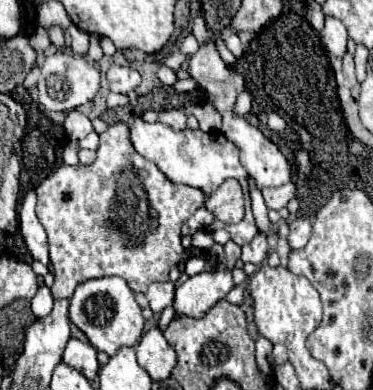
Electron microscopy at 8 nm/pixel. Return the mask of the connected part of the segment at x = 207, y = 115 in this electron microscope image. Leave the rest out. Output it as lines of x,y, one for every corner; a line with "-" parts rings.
203,105
203,107
193,107
191,113
199,119
199,129
205,133
213,133
221,129
221,113
213,105

